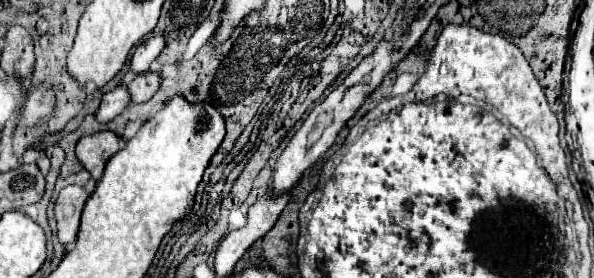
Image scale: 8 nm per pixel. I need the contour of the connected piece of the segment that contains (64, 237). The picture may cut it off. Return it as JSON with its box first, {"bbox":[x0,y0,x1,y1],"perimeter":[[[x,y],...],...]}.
{"bbox":[56,185,88,247],"perimeter":[[[66,185],[56,199],[56,219],[58,219],[58,239],[62,245],[72,247],[80,229],[80,213],[88,199],[88,191],[82,185]]]}

